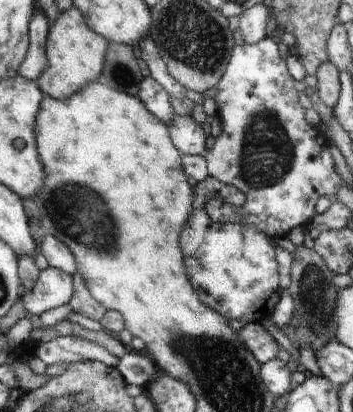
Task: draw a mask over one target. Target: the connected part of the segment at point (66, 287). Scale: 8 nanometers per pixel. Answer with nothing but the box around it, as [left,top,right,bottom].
[22,266,74,315]

